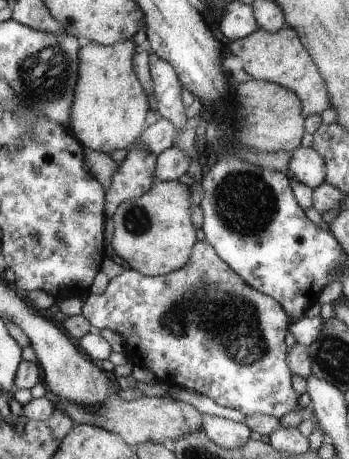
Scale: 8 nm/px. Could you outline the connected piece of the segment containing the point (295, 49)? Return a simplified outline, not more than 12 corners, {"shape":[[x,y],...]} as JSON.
{"shape":[[259,28],[230,54],[252,78],[294,90],[302,114],[320,114],[330,95],[293,28]]}

